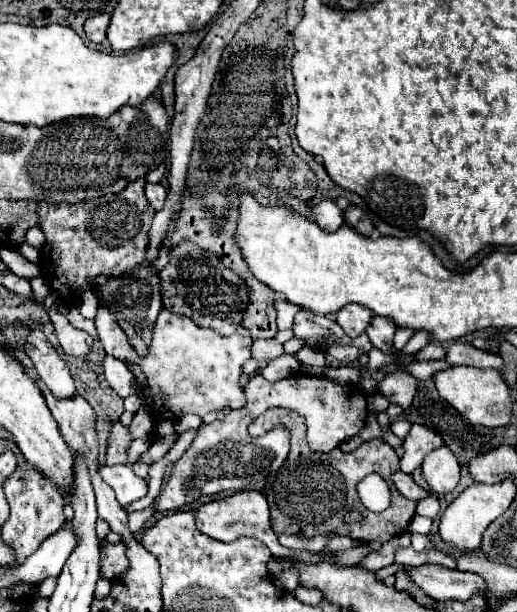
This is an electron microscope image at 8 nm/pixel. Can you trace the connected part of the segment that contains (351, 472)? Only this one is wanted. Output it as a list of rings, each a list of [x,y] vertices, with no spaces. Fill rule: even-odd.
[[[272,408],[268,412],[264,412],[262,416],[258,416],[252,424],[250,424],[250,434],[254,434],[254,430],[270,430],[278,424],[284,424],[290,434],[292,434],[292,450],[288,454],[288,462],[274,474],[268,476],[266,486],[264,486],[264,496],[268,500],[270,506],[270,520],[272,520],[272,530],[276,534],[306,534],[306,536],[318,536],[318,534],[342,534],[342,536],[350,536],[356,542],[388,542],[394,536],[400,536],[406,532],[412,516],[414,516],[414,508],[416,502],[404,498],[394,484],[390,482],[390,472],[398,470],[398,456],[396,452],[380,438],[368,440],[364,444],[360,444],[356,450],[352,452],[342,452],[340,448],[334,448],[328,454],[318,454],[318,452],[310,452],[306,446],[306,424],[304,418],[292,410],[286,408]],[[368,474],[380,474],[388,484],[390,484],[390,492],[392,492],[392,502],[384,512],[370,512],[362,506],[358,492],[356,492],[356,484],[368,476]],[[350,512],[360,512],[364,514],[362,520],[358,522],[346,522],[346,514]]]

